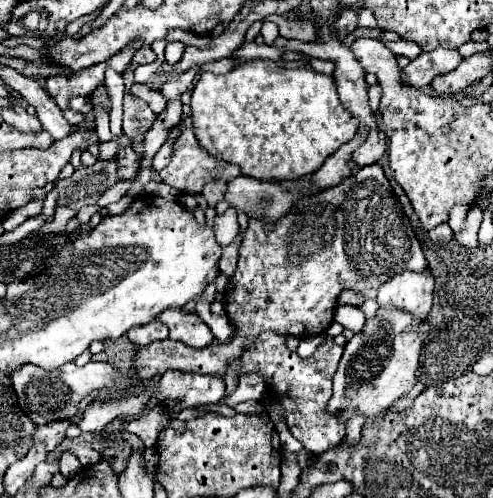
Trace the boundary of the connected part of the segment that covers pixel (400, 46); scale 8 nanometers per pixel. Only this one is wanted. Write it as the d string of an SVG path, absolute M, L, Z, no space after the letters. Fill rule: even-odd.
M399 39L395 43L387 43L385 45L391 53L395 55L405 55L409 59L415 59L419 53L421 53L421 47L417 47L417 43L411 43L411 41L405 41L405 39Z

